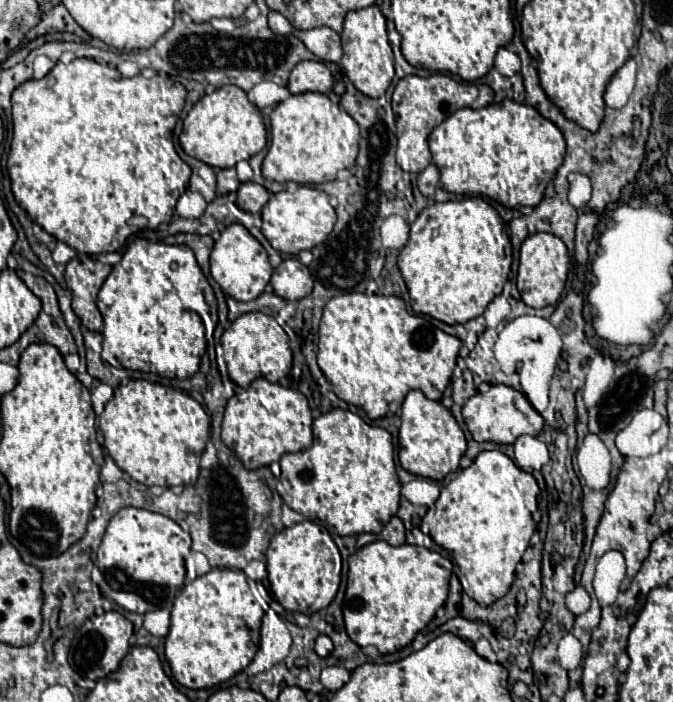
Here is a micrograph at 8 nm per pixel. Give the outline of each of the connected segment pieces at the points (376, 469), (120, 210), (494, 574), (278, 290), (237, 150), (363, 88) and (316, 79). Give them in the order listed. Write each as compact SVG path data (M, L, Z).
M332 409L314 425L314 443L302 453L286 453L280 459L282 475L276 490L282 501L310 521L326 521L338 535L378 533L398 511L400 479L394 467L392 437L382 427L372 427L360 415Z
M74 59L72 63L56 63L54 69L42 77L42 79L30 79L28 83L22 83L14 93L12 93L12 121L14 121L14 139L8 155L8 173L12 181L12 193L18 201L18 205L32 217L32 221L40 223L50 235L54 235L58 241L66 243L68 247L88 253L88 255L100 255L100 253L112 253L120 251L124 247L124 241L134 233L134 227L128 225L132 215L142 215L148 219L148 229L158 229L164 223L170 223L174 215L174 207L178 197L188 189L188 179L190 179L190 167L178 157L174 143L172 143L172 129L182 113L186 99L186 89L184 85L172 81L170 77L164 75L154 75L154 77L122 77L116 67L96 63L92 59Z
M482 451L468 469L460 469L450 477L450 481L444 483L434 507L422 518L420 530L432 537L440 547L450 551L450 555L458 563L458 578L463 591L480 605L492 605L508 593L516 565L520 563L522 553L530 545L530 537L540 523L536 501L538 493L540 489L536 479L530 473L522 471L510 457L506 457L502 451Z
M284 259L272 273L274 293L286 301L298 301L312 291L312 275L298 259Z
M224 85L212 95L204 95L186 115L180 145L190 157L210 167L234 167L238 161L250 159L266 147L266 125L260 109L248 101L240 87Z
M376 5L350 11L346 15L342 31L342 47L344 47L344 57L340 61L340 67L344 75L350 79L350 83L368 97L382 97L394 77L394 55L386 35L386 19L382 17Z
M300 61L288 81L288 89L292 93L306 93L306 91L318 91L328 93L334 85L332 71L322 61Z

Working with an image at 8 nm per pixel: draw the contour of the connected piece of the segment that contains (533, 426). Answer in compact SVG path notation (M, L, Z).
M490 385L488 391L478 391L472 399L466 401L462 407L462 417L472 433L472 437L480 441L494 441L494 443L514 443L520 435L538 435L544 427L542 415L532 407L524 393L508 387L508 385Z

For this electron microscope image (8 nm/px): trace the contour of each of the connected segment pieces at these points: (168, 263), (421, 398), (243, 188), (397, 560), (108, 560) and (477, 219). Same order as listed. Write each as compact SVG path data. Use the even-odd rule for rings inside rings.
M132 239L122 261L104 281L96 303L103 317L102 359L114 367L190 379L199 371L207 346L214 342L217 300L188 245Z
M410 391L404 399L400 419L398 459L408 473L442 481L446 475L458 471L460 457L466 451L466 439L452 413L440 401L428 399L422 391Z
M240 183L236 205L248 213L260 213L260 209L268 201L268 191L258 183Z
M374 541L358 549L350 559L350 571L346 587L346 601L344 603L344 623L350 639L360 647L374 645L380 653L396 653L402 647L410 645L418 631L422 631L430 619L436 615L438 607L444 605L449 593L449 580L453 565L448 558L426 547L418 545L398 545L392 547L384 541Z
M126 507L120 509L112 519L110 525L102 537L100 549L104 561L100 561L100 571L104 575L102 581L102 593L110 599L116 601L122 609L130 613L148 613L154 609L170 609L174 603L174 597L178 589L182 589L186 577L184 555L188 555L191 549L192 539L176 521L170 517L164 517L154 511L146 509L136 509L136 507Z
M470 197L464 201L430 201L428 207L418 215L410 225L410 239L398 255L398 267L406 281L414 313L434 317L448 325L466 323L474 317L480 317L486 305L502 293L504 283L508 281L512 265L512 245L498 211L486 203L482 197Z

